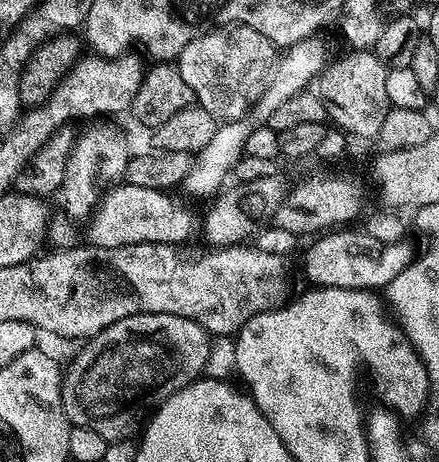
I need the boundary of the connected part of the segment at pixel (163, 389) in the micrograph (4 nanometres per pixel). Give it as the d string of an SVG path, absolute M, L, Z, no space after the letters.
M138 314L120 319L116 323L112 323L107 329L101 329L95 337L89 338L83 345L86 346L75 355L74 362L68 367L65 366L62 378L62 406L71 425L92 427L92 431L96 431L96 435L104 435L104 439L109 443L111 441L130 441L133 438L133 433L135 432L135 436L145 426L155 407L167 401L176 390L183 389L185 385L190 385L192 382L199 380L206 373L206 364L210 359L212 337L204 327L200 327L200 323L193 322L192 319L181 318L180 315Z

